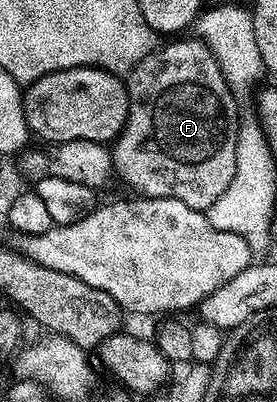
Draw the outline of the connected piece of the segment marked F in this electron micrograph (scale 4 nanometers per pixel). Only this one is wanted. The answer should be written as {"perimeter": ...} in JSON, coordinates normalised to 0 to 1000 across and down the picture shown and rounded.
{"perimeter":[[[671,95],[617,97],[628,100],[617,109],[588,107],[462,182],[451,214],[469,271],[448,323],[404,358],[412,420],[516,490],[549,498],[621,493],[664,502],[664,512],[693,512],[711,527],[744,527],[823,470],[852,433],[866,266],[838,239],[769,124],[726,95],[657,97]]]}

